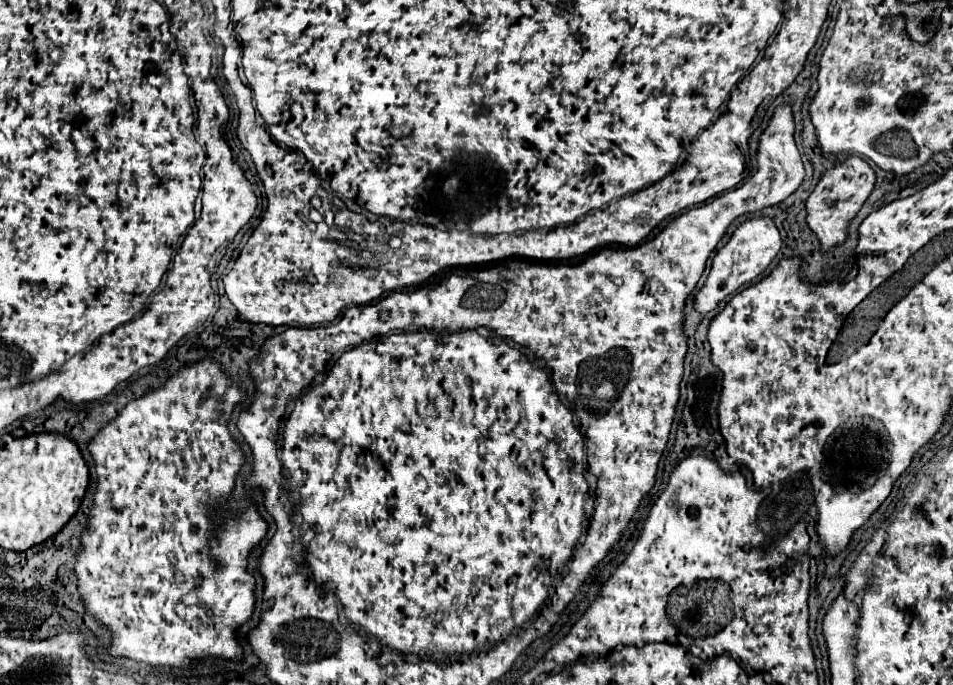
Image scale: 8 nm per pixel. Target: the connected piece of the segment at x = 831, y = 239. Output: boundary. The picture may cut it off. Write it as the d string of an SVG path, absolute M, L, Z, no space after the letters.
M848 157L844 163L828 169L822 175L820 183L806 201L806 209L808 209L806 221L820 241L820 253L828 253L830 249L846 241L848 225L854 219L854 215L862 209L862 203L866 203L866 199L870 197L874 183L876 183L876 175L872 167L860 157Z

